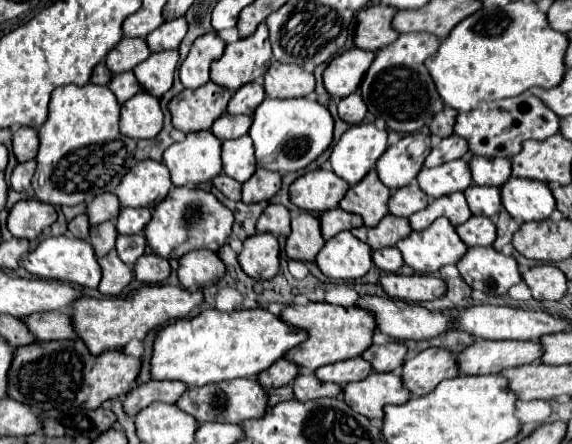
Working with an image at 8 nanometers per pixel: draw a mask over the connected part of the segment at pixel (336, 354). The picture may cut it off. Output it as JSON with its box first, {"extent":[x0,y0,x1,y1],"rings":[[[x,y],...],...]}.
{"extent":[281,302,377,372],"rings":[[[309,302],[305,306],[291,304],[283,310],[281,318],[291,326],[307,330],[309,338],[303,342],[303,346],[289,350],[285,358],[295,362],[299,368],[311,372],[325,364],[335,364],[341,360],[361,356],[373,344],[373,334],[377,330],[373,312],[367,312],[363,308],[343,308],[329,302]]]}

